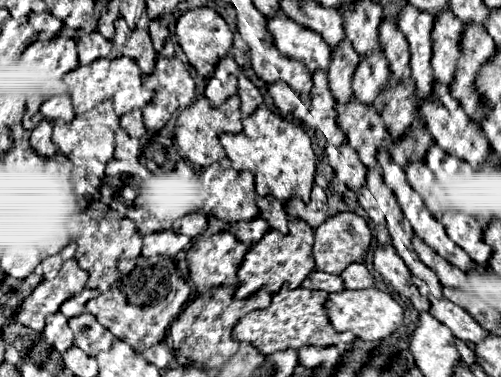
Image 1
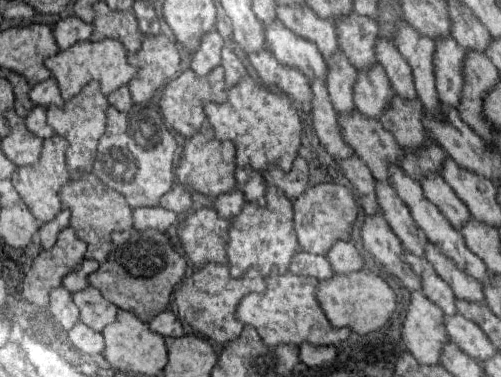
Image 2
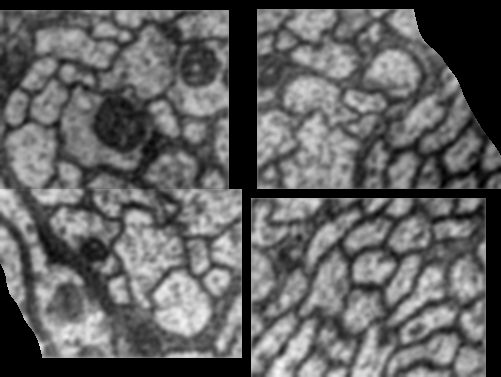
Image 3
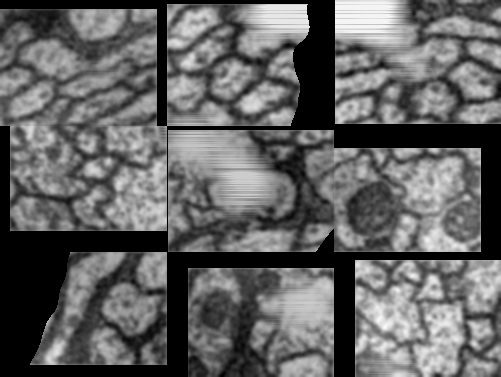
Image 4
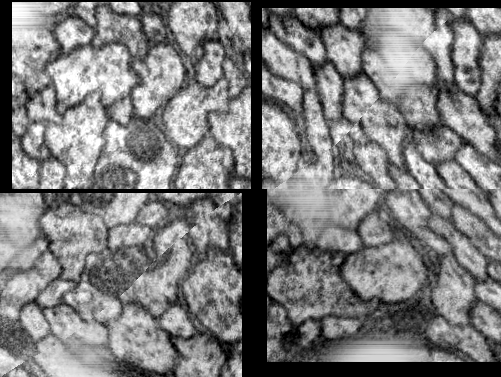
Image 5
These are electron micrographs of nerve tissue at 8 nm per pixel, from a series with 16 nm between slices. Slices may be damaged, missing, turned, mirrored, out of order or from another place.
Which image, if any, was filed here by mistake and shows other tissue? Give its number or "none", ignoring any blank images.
none

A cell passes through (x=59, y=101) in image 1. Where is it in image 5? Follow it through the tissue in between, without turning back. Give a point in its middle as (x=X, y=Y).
(x=44, y=106)

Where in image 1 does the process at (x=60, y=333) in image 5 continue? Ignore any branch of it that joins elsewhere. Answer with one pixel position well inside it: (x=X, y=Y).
(x=90, y=337)

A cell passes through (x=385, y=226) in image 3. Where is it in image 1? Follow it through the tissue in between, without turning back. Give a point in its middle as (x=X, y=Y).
(x=345, y=64)

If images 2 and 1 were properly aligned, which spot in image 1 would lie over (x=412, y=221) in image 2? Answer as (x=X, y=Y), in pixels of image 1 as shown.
(x=398, y=211)

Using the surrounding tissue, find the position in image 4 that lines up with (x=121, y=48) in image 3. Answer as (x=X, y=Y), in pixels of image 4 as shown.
(x=422, y=155)

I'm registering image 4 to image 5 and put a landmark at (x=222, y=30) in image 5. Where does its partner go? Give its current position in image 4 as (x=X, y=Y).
(x=254, y=220)

